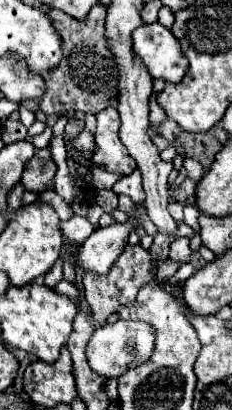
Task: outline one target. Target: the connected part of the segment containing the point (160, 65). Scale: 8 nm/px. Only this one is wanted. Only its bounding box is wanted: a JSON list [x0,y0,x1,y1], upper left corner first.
[132,23,188,83]

